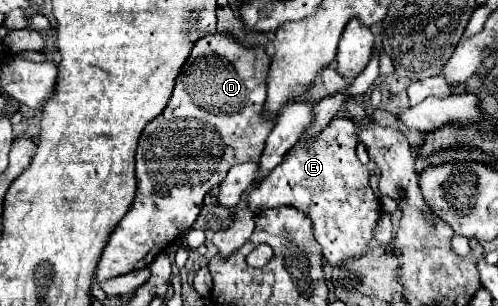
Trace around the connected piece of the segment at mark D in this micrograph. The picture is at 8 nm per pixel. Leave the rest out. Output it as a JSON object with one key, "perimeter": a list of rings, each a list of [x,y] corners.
{"perimeter":[[[215,33],[201,37],[183,65],[183,71],[175,79],[173,95],[163,109],[141,133],[137,147],[137,193],[131,205],[131,211],[121,219],[121,223],[111,233],[103,257],[99,259],[99,267],[95,271],[97,281],[105,281],[111,277],[119,277],[131,273],[141,267],[149,267],[153,259],[169,247],[175,237],[181,237],[189,231],[193,221],[197,219],[203,197],[213,187],[217,187],[229,167],[247,161],[259,161],[263,153],[265,139],[271,133],[273,119],[265,117],[265,97],[267,97],[267,71],[271,59],[263,51],[263,47],[245,47],[229,33]]]}

